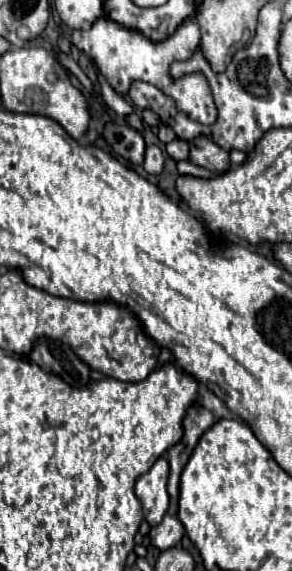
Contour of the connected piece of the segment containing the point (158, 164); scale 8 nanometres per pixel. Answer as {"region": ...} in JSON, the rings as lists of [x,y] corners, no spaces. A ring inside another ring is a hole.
{"region":[[[148,145],[146,147],[146,155],[144,155],[144,169],[152,175],[158,175],[164,167],[164,153],[160,151],[160,147],[156,145]]]}

